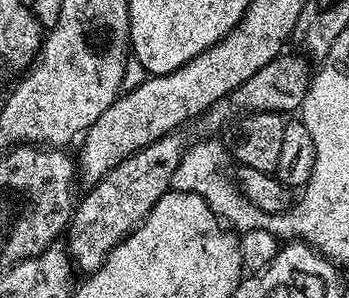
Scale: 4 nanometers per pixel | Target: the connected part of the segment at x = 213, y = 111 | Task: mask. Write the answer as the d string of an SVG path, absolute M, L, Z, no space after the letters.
M281 53L270 65L262 65L250 81L238 85L226 97L214 101L193 119L187 130L171 131L166 137L138 149L130 157L126 157L106 177L102 177L92 187L83 193L84 200L75 204L72 218L66 228L66 250L72 256L72 262L77 272L91 273L96 271L106 261L108 254L121 243L131 231L139 227L140 222L154 209L154 205L171 188L171 178L178 169L184 153L190 146L190 140L211 140L219 136L224 123L231 119L239 120L249 113L257 111L275 111L277 113L299 112L304 104L310 82L309 60L303 54L288 55Z

